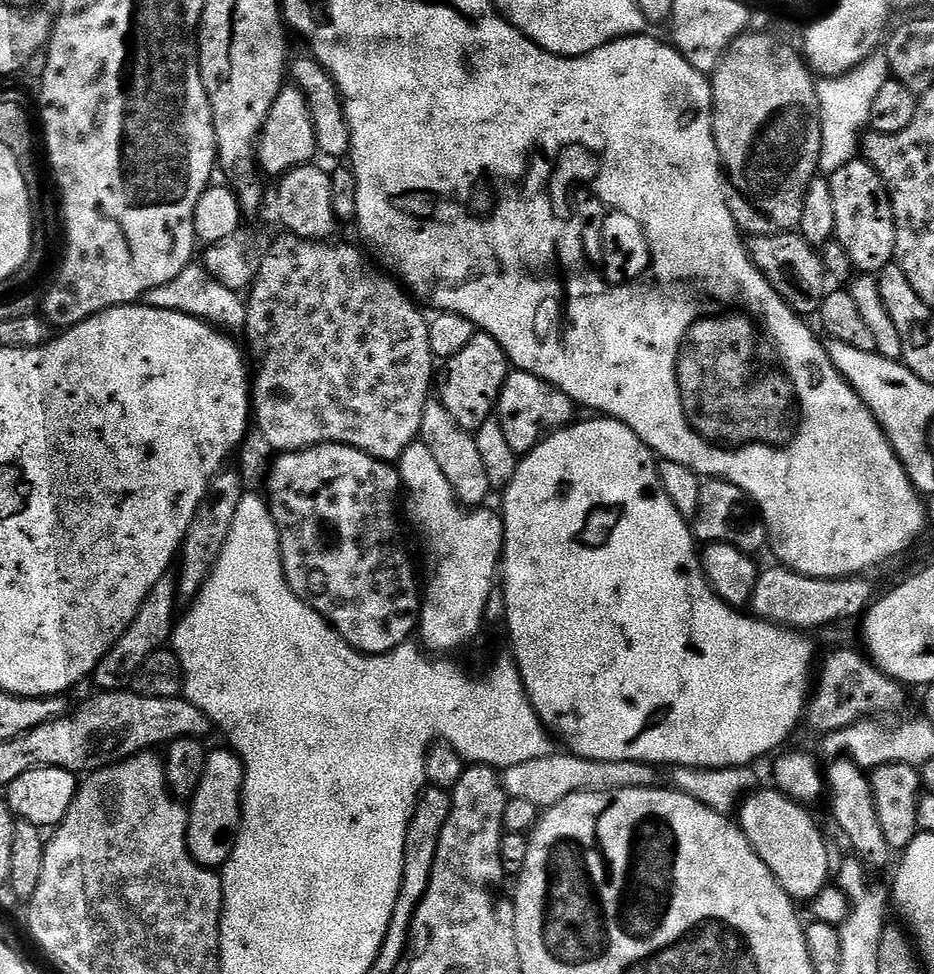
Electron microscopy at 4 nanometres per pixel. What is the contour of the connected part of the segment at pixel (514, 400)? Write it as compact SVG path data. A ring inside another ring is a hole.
M512 370L500 391L500 401L496 403L494 416L502 426L502 434L506 434L506 442L510 442L510 450L523 454L536 447L545 436L556 429L573 423L572 411L572 400L562 394L562 390L534 374Z

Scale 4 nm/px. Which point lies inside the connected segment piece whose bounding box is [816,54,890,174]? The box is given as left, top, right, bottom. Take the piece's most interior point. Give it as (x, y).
(845, 101)

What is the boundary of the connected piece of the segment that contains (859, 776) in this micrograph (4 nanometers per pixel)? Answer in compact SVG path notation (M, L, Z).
M836 758L826 768L826 796L832 799L832 820L840 827L842 835L848 839L853 853L873 868L884 868L888 864L890 849L886 842L886 834L882 834L882 826L878 822L876 799L872 793L872 781L869 773L858 767L852 760Z

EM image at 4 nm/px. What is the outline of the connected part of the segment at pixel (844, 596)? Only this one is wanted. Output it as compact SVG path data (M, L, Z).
M775 566L764 568L756 580L750 612L761 620L779 624L793 630L820 628L823 624L836 624L839 620L863 617L873 603L872 584L867 575L843 576L842 578L814 578L800 574L793 568Z

